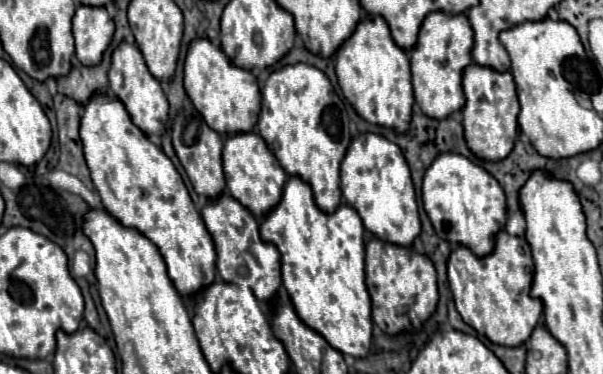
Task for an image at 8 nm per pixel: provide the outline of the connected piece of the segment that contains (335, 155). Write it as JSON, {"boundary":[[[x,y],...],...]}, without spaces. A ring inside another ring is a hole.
{"boundary":[[[303,62],[289,64],[271,72],[261,90],[261,114],[257,122],[257,132],[269,144],[269,148],[273,150],[285,172],[303,178],[311,186],[315,202],[321,210],[333,212],[341,204],[339,164],[351,142],[351,132],[349,132],[349,118],[343,108],[343,100],[333,92],[333,86],[325,76],[325,72]]]}

